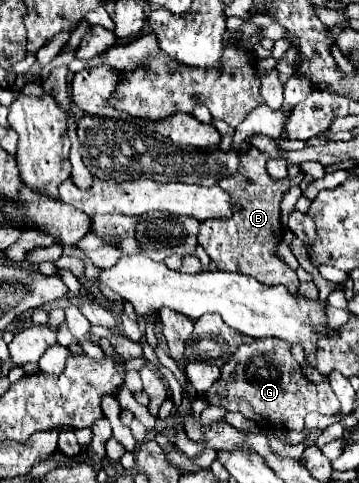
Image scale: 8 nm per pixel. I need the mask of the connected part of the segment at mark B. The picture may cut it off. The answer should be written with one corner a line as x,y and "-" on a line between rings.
251,147
247,153
241,155
241,163
235,175
225,177
219,181
223,189
237,195
233,217
225,221
203,221
200,224
197,237
198,244
203,245
211,261
217,263
223,271
239,271
245,275
255,277
265,285
285,285
289,291
297,291
299,279
295,271
277,257
277,245
283,237
283,223
279,215
279,201
281,195
291,187
289,179
275,179
269,177
265,165
269,161
269,153

